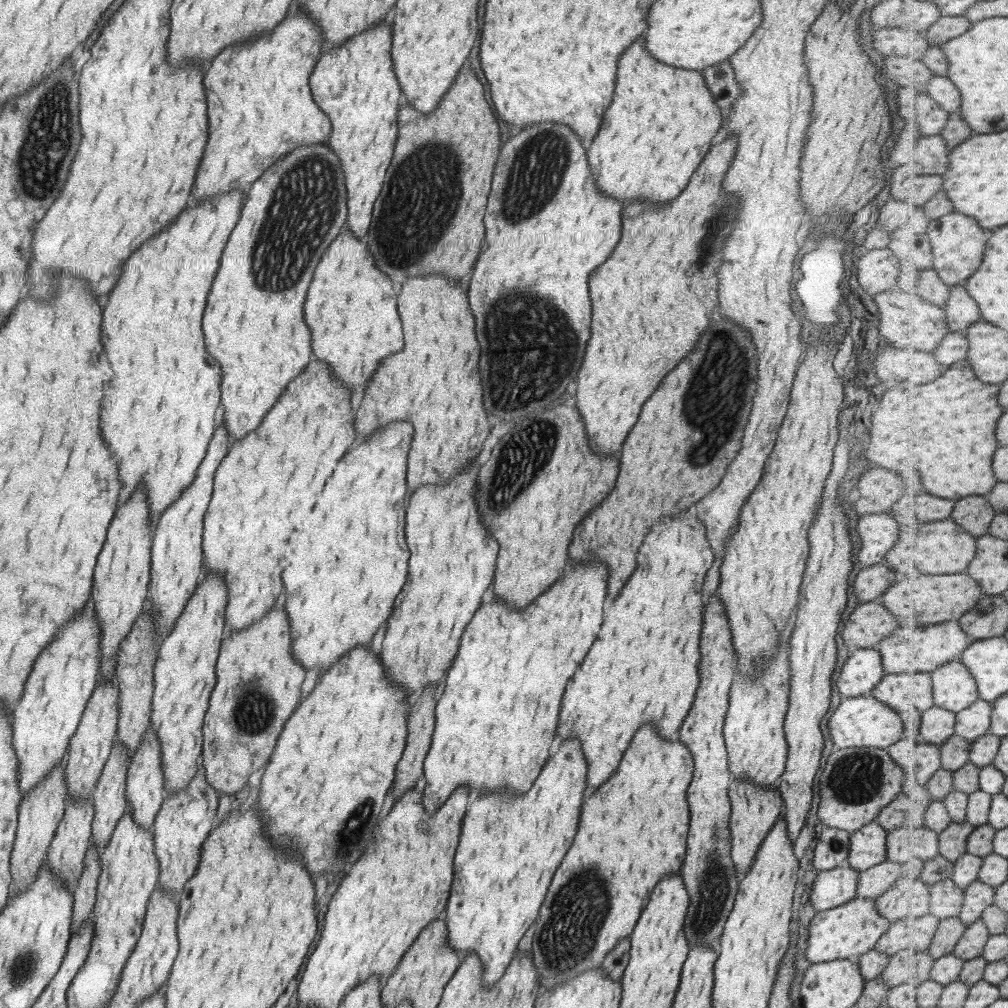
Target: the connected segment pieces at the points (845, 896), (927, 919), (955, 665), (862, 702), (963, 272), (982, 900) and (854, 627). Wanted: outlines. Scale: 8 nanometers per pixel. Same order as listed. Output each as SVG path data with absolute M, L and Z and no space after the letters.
M846 863L819 871L811 886L810 904L816 911L835 908L856 896L858 871Z
M933 913L920 916L919 918L901 918L897 922L890 921L888 929L882 936L882 940L877 940L874 944L874 950L885 954L899 950L928 951L932 946L940 924L941 918L935 916Z
M961 659L938 666L932 672L937 706L961 712L981 698L975 675Z
M870 694L841 698L827 720L827 728L832 746L837 749L851 747L886 749L901 738L915 737L911 729L905 732L904 724L892 708L875 700Z
M959 212L932 220L928 233L933 247L934 269L942 281L950 285L964 284L968 278L978 272L985 258L985 250L989 248L987 242L993 234L983 230L976 218Z
M977 880L966 889L966 901L960 914L961 920L970 925L983 920L984 912L996 904L996 888Z
M875 602L858 603L849 619L843 621L841 636L850 650L859 648L873 649L887 634L899 628L895 618Z

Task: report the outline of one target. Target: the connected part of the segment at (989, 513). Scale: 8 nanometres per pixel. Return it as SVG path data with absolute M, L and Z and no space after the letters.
M974 495L958 501L953 518L967 532L980 537L990 532L990 526L997 514L996 508L985 495Z

